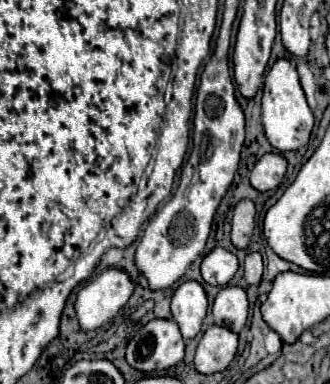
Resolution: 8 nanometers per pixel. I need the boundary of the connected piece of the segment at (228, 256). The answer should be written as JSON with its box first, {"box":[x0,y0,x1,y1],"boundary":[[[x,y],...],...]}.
{"box":[201,246,239,286],"boundary":[[[217,246],[201,262],[201,276],[213,286],[225,286],[239,268],[239,260],[233,252]]]}

